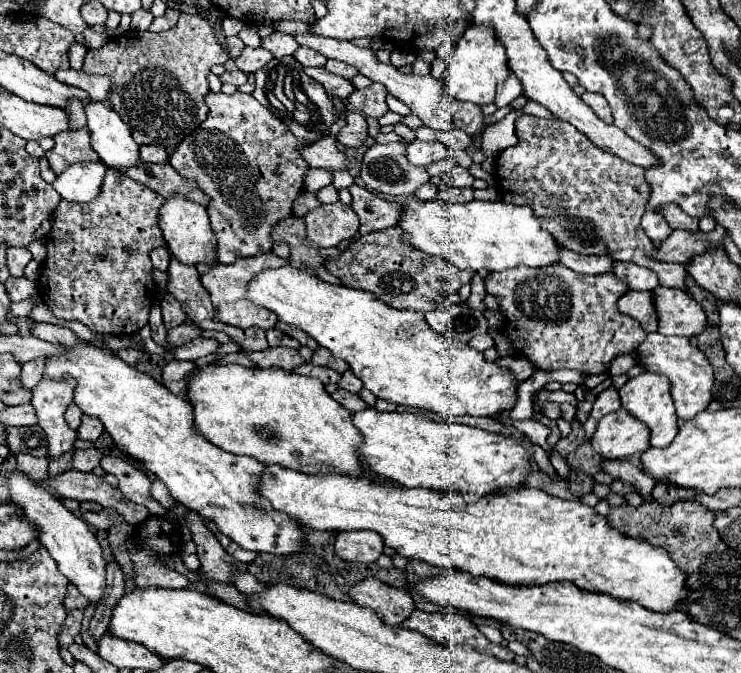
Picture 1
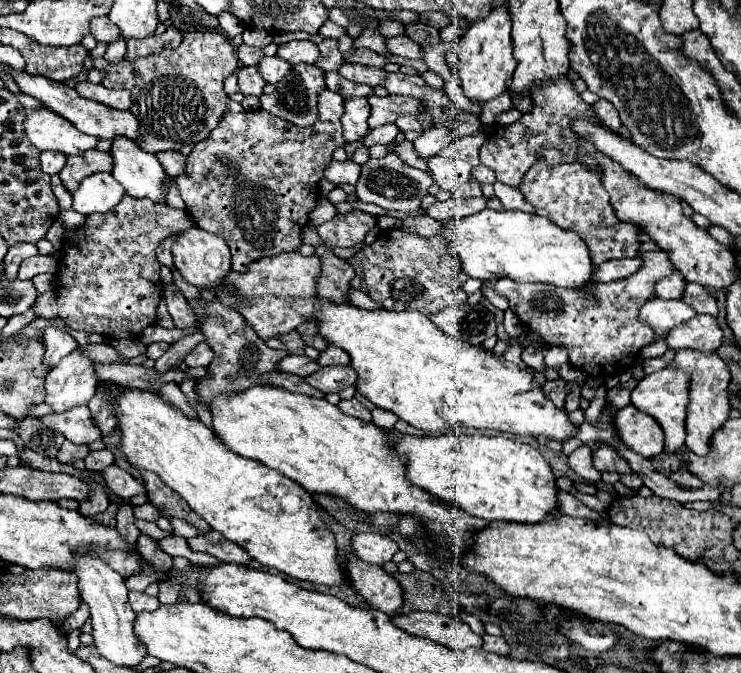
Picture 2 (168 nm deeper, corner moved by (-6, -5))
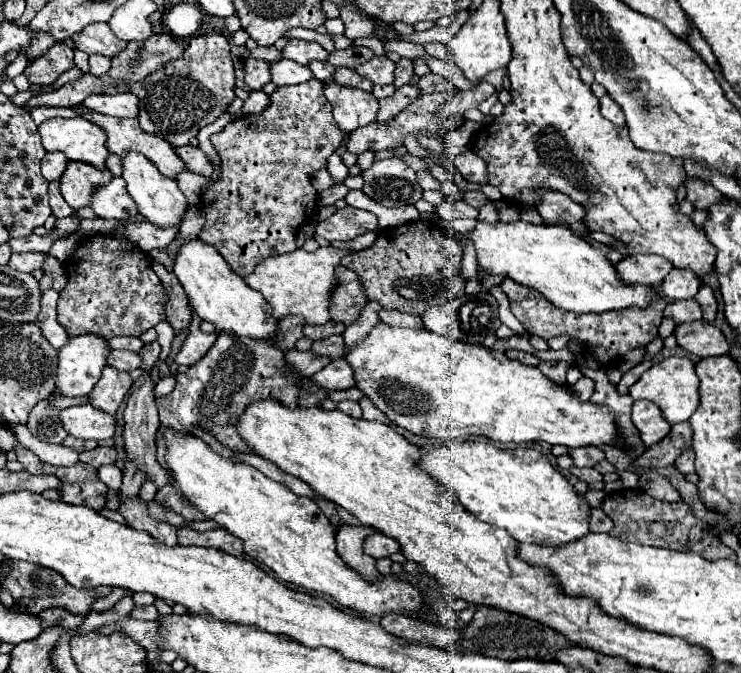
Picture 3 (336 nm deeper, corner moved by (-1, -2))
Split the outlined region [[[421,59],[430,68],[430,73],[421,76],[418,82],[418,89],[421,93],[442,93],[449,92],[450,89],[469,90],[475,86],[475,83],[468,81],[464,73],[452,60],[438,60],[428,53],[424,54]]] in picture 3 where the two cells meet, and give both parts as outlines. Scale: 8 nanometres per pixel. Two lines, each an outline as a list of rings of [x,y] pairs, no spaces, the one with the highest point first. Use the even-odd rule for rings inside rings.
[[[428,53],[424,54],[421,59],[426,63],[426,66],[430,68],[430,72],[444,76],[444,78],[453,85],[455,90],[469,90],[470,87],[475,86],[475,83],[465,78],[464,73],[461,72],[461,69],[458,69],[454,61],[438,60],[438,58],[434,58],[434,56],[430,56]]]
[[[432,72],[426,74],[426,76],[421,76],[419,80],[418,89],[423,94],[449,92],[450,89],[454,88],[444,76]]]

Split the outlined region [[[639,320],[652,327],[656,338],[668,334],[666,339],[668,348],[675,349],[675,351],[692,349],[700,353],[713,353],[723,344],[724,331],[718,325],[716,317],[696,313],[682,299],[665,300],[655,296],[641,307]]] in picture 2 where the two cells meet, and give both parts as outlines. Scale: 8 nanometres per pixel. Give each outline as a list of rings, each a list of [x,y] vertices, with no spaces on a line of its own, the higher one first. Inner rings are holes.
[[[654,297],[649,299],[639,311],[639,320],[648,323],[656,338],[668,334],[676,325],[690,321],[697,315],[690,305],[682,299],[665,300]]]
[[[697,314],[690,321],[676,325],[668,331],[668,348],[692,349],[700,353],[713,353],[723,344],[724,331],[718,325],[716,317]]]

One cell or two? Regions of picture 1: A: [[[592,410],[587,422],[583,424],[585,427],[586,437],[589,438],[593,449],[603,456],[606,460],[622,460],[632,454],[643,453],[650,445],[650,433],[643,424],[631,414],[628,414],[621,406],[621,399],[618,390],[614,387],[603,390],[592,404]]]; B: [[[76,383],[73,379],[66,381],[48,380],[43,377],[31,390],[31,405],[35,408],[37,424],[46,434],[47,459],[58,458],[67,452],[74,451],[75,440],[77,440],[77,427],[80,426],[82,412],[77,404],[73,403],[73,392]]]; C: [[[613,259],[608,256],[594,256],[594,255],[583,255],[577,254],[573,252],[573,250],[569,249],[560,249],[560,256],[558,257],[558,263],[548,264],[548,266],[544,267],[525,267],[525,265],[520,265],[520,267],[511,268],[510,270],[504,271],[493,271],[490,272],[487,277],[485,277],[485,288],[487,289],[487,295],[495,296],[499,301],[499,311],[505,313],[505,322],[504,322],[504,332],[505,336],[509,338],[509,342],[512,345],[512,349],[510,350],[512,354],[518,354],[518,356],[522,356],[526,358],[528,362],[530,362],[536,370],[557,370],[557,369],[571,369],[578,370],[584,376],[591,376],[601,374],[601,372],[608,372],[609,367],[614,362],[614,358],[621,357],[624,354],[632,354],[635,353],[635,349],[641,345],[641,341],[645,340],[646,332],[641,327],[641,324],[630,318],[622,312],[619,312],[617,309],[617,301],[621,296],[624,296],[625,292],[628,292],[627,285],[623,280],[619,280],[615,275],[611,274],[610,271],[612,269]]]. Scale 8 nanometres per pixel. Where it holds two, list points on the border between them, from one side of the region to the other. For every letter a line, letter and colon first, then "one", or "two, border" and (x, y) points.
A: two, border (622, 407), (605, 415), (596, 424), (589, 438)
B: two, border (72, 403), (66, 408), (63, 416), (64, 421), (76, 431)
C: two, border (557, 263), (583, 274), (609, 273)

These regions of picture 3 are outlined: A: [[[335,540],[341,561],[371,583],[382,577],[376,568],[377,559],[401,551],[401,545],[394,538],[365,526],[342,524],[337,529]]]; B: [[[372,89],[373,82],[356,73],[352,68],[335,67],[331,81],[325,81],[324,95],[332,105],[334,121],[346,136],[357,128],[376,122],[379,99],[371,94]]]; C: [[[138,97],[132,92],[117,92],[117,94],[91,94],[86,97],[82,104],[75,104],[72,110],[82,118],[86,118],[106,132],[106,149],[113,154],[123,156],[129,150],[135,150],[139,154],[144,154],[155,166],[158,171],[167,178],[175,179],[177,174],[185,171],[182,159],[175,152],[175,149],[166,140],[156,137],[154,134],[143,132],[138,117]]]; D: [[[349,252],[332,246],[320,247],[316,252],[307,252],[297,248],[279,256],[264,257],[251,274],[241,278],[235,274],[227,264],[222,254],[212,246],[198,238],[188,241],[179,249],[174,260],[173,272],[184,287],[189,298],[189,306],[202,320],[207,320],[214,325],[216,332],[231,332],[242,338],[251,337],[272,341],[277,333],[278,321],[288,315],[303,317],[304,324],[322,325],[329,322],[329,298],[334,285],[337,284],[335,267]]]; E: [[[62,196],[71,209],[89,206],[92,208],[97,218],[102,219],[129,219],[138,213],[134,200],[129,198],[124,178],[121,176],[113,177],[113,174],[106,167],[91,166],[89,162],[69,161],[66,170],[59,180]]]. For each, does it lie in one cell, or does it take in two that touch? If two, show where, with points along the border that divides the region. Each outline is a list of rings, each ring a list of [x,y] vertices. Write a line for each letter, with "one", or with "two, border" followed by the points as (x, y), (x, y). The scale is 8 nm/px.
A: two, border (374, 532), (370, 533), (363, 540), (362, 549), (376, 559)
B: two, border (331, 81), (333, 80), (340, 85), (357, 87), (370, 93)
C: two, border (83, 103), (95, 111), (106, 115), (136, 117)
D: two, border (242, 279), (261, 294), (269, 305), (271, 315), (277, 321)
E: two, border (113, 177), (107, 182), (101, 183), (92, 191), (89, 195), (89, 205)

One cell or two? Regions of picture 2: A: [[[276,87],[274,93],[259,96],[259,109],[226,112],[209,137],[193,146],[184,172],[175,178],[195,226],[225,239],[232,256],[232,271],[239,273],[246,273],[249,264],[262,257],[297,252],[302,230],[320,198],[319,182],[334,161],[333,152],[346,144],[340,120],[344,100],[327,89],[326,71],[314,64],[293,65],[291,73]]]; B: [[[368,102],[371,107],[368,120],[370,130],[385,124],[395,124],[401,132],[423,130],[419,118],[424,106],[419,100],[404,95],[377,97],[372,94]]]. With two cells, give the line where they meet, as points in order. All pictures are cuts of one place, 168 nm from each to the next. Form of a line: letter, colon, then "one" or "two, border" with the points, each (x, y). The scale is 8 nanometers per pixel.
A: two, border (325, 85), (316, 95), (318, 115), (313, 124), (298, 126), (289, 120), (260, 108)
B: two, border (419, 114), (417, 112), (402, 114), (395, 123)

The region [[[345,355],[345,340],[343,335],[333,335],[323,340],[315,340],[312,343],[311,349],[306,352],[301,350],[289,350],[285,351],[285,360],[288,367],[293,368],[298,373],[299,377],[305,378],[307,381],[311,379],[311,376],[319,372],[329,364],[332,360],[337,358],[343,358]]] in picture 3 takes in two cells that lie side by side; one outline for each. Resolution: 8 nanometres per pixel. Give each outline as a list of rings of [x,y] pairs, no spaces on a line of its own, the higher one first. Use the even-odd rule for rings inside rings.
[[[333,335],[323,340],[313,341],[311,349],[319,357],[328,357],[331,361],[336,360],[345,355],[345,340],[343,335]]]
[[[295,349],[285,351],[285,360],[288,367],[293,368],[299,377],[305,378],[307,381],[331,362],[328,357],[319,357],[318,354],[312,352],[312,349],[306,352]]]

